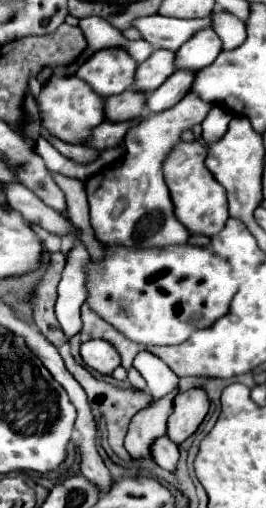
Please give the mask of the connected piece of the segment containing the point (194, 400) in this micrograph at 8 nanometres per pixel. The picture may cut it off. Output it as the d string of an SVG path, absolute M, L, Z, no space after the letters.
M203 390L179 392L173 400L173 414L167 420L167 436L171 442L185 442L209 412L209 400Z

